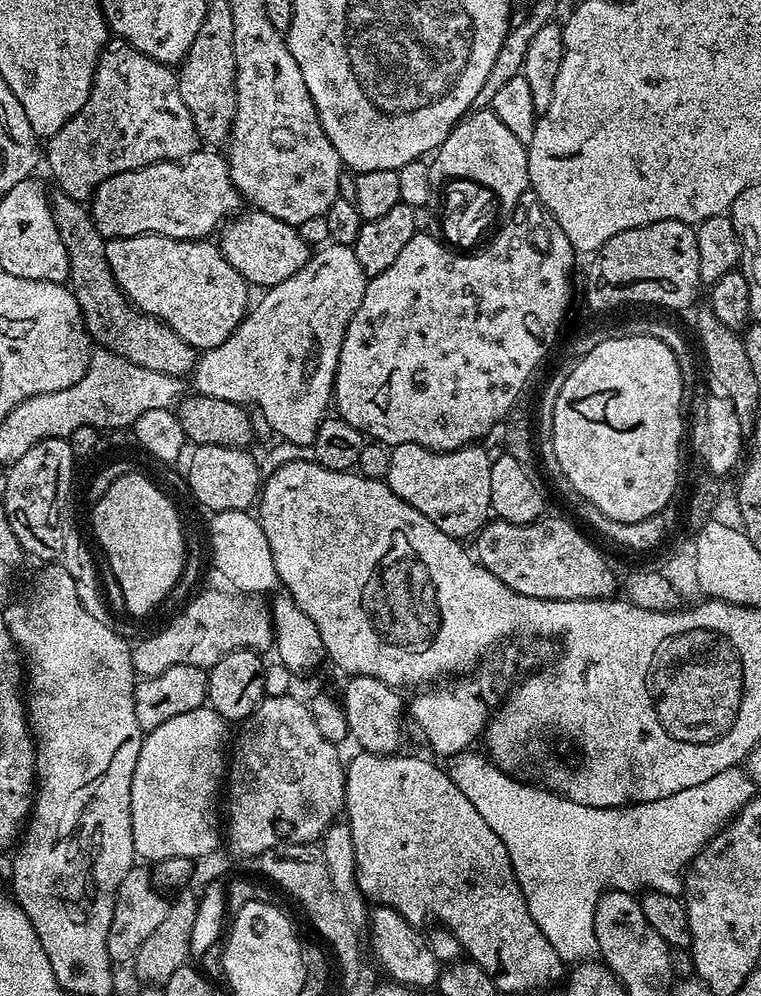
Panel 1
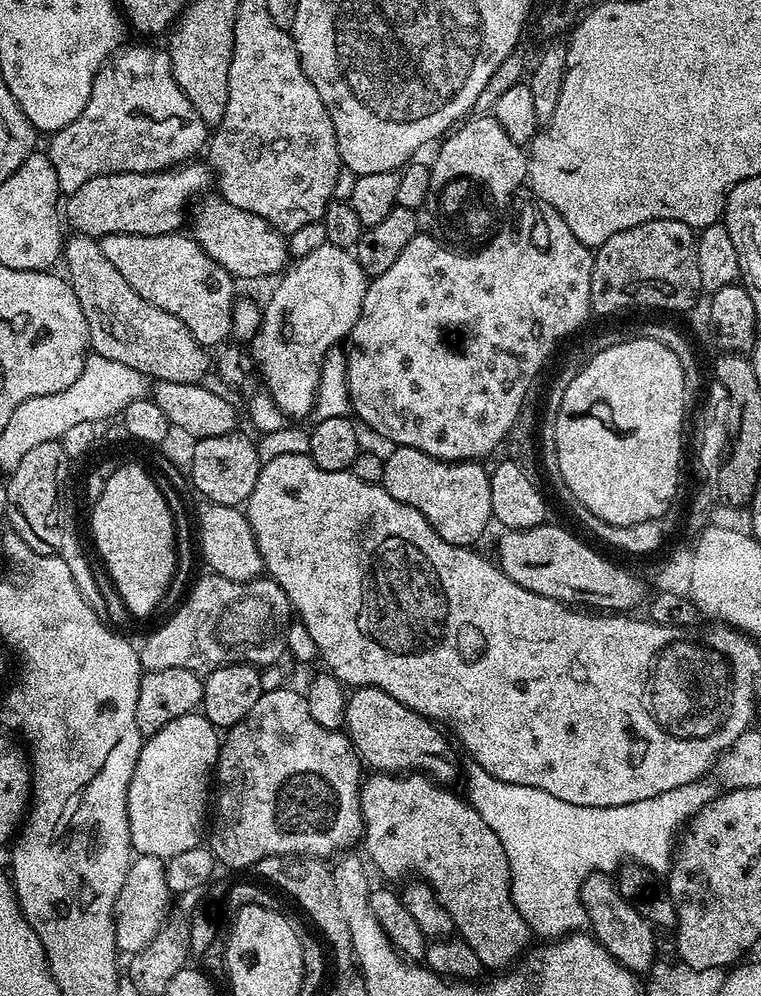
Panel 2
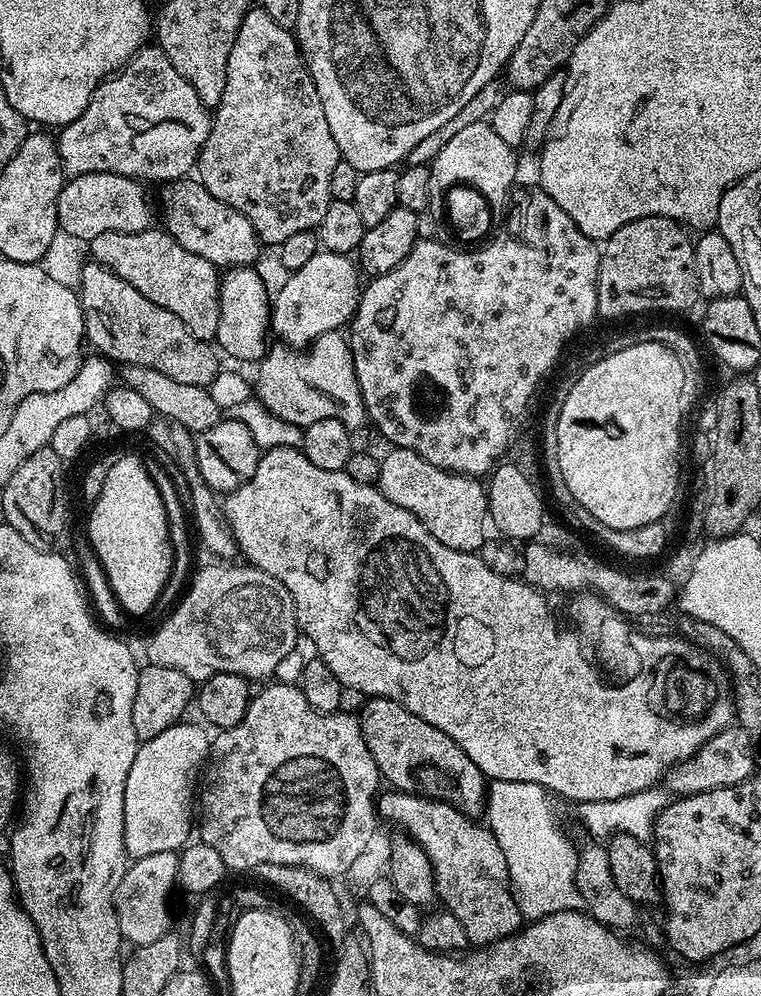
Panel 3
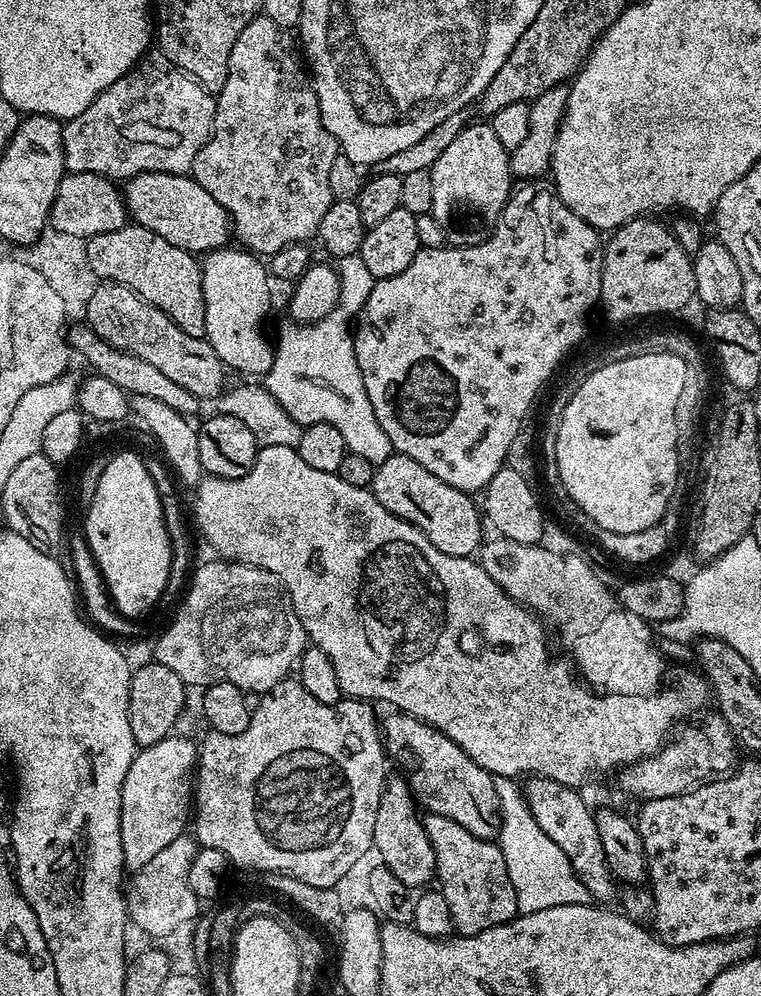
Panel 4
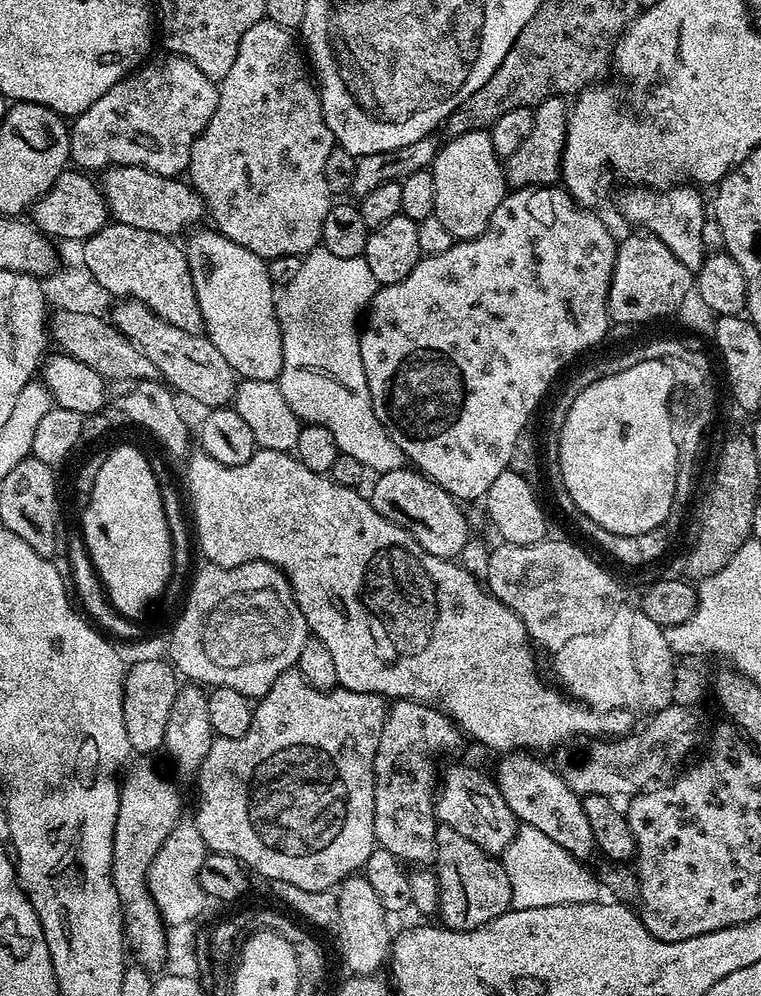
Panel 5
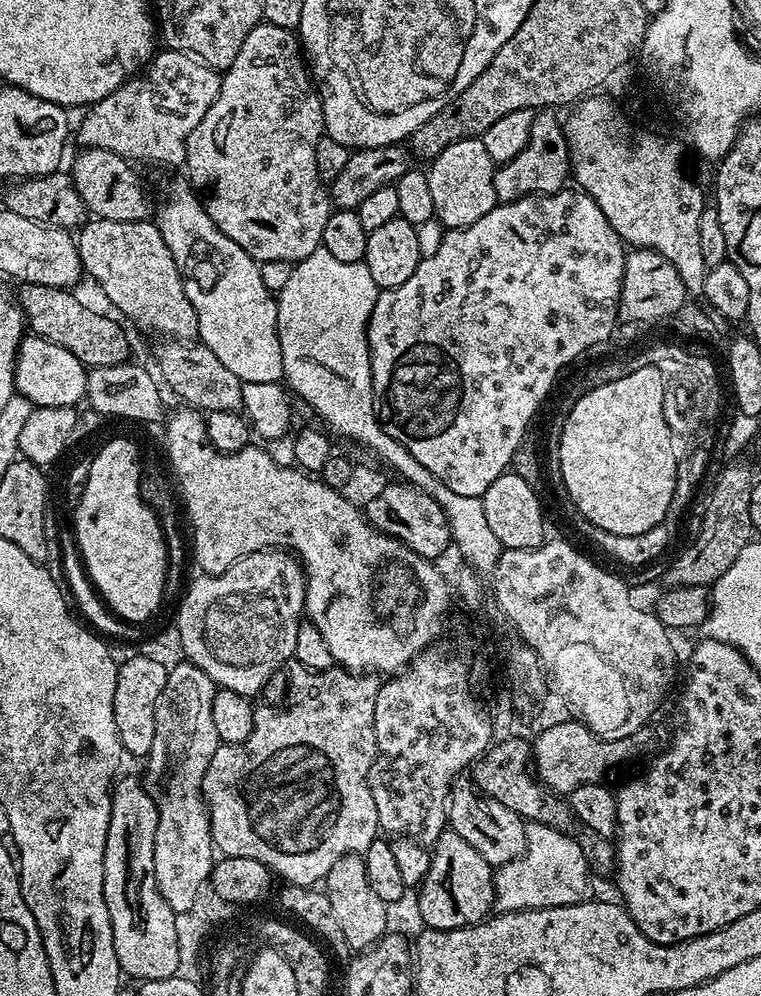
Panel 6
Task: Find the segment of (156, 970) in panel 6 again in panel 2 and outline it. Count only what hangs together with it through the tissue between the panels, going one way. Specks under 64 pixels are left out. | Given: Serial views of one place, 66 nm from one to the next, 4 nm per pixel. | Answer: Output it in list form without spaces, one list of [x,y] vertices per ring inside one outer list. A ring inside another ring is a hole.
[[[199,711],[187,712],[174,722],[166,722],[162,730],[141,743],[140,757],[134,766],[128,791],[128,821],[130,842],[136,856],[173,856],[181,848],[195,848],[201,843],[200,831],[205,831],[204,799],[210,796],[210,781],[214,776],[216,759],[220,753],[221,733]]]

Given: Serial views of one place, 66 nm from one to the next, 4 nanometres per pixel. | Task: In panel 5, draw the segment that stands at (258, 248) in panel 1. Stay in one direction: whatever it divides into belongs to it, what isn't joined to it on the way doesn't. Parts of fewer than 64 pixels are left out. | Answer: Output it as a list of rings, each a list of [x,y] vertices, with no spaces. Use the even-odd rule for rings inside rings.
[[[113,166],[103,169],[102,176],[104,200],[108,203],[108,211],[113,221],[126,226],[138,226],[138,230],[150,230],[154,234],[176,238],[179,237],[179,232],[187,233],[199,225],[196,223],[200,219],[205,219],[204,199],[191,183],[183,179],[165,178],[157,172],[138,166]]]

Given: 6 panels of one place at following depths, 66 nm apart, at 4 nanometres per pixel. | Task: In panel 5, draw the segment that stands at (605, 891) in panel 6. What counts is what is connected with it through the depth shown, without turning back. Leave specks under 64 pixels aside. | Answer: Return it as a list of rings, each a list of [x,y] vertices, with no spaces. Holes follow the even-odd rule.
[[[527,826],[517,827],[515,838],[508,843],[502,853],[502,863],[511,886],[512,908],[530,910],[538,906],[597,903],[598,896],[592,893],[598,888],[595,875],[589,869],[587,872],[584,869],[587,867],[581,861],[574,859],[566,850],[562,850],[562,846],[558,846],[558,842],[550,842],[550,838],[546,838],[546,834],[542,834],[542,830],[534,830]]]

